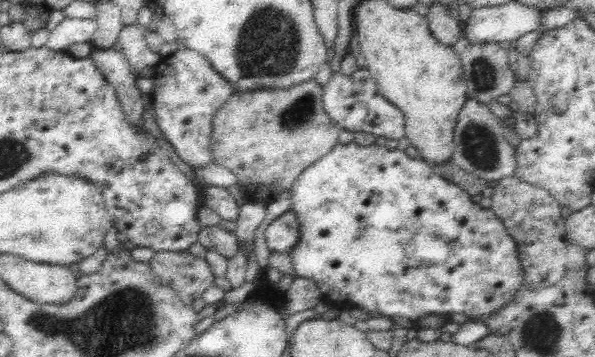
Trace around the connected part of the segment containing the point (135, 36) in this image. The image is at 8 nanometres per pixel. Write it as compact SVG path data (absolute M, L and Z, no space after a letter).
M139 22L123 25L117 37L122 52L129 60L132 71L137 75L144 67L149 67L149 65L155 67L162 60L159 53L149 50L142 29L143 26Z

